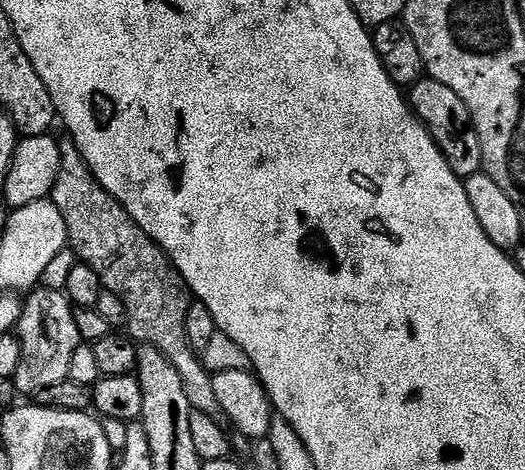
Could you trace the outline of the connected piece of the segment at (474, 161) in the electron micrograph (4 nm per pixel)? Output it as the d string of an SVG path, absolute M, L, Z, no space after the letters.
M423 76L408 87L407 101L417 119L429 129L429 135L437 141L437 147L458 178L464 180L472 174L482 173L483 148L467 112L467 104L463 104L463 100L459 100L459 96L455 96L455 92L447 88L447 84L439 84L439 80Z

